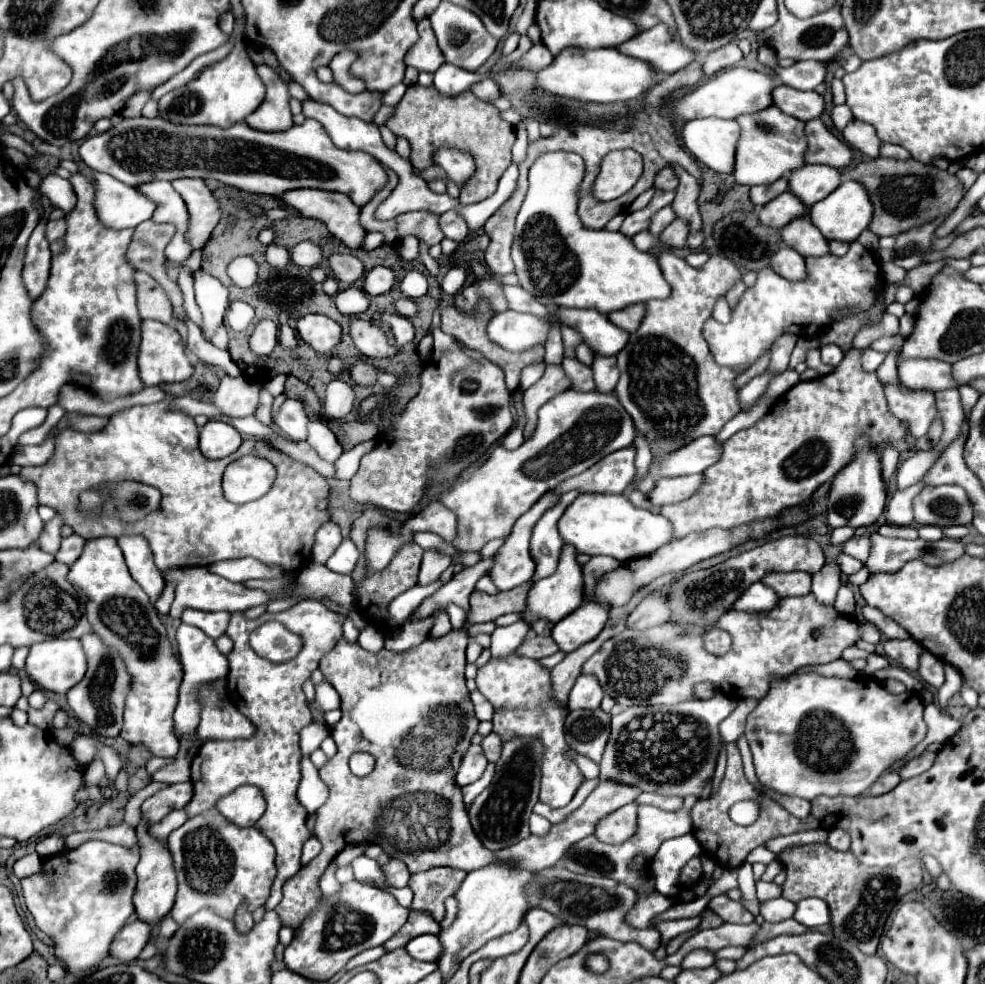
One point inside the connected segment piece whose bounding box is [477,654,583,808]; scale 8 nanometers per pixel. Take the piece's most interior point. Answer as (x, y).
(520, 690)

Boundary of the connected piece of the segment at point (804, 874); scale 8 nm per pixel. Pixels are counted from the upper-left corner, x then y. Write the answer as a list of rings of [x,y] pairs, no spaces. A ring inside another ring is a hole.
[[[807,844],[783,850],[779,860],[787,870],[783,898],[791,902],[799,902],[807,896],[823,898],[829,904],[835,934],[855,944],[865,954],[875,954],[891,908],[903,894],[921,884],[921,862],[915,858],[907,858],[891,868],[871,868],[863,866],[851,852],[837,852],[827,844]]]

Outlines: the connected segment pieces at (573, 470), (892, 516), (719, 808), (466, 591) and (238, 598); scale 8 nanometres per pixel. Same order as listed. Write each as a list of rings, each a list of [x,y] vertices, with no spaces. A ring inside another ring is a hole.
[[[571,388],[557,394],[539,408],[539,422],[531,438],[513,452],[499,444],[481,468],[441,496],[441,502],[455,510],[459,518],[459,534],[453,546],[471,552],[481,550],[489,540],[505,538],[515,520],[547,490],[553,490],[561,480],[591,468],[599,458],[631,446],[635,436],[637,430],[631,416],[623,410],[613,392],[579,392]]]
[[[919,480],[917,484],[913,484],[911,488],[907,490],[901,490],[901,492],[895,492],[893,498],[887,502],[887,520],[891,524],[901,524],[901,526],[909,526],[913,522],[913,496],[925,488],[923,480]]]
[[[727,744],[727,772],[725,778],[721,782],[721,788],[717,794],[709,796],[709,798],[701,798],[695,804],[695,810],[691,810],[693,816],[693,836],[697,838],[697,842],[701,844],[703,852],[709,854],[715,862],[719,862],[725,868],[739,868],[745,862],[745,856],[765,844],[767,840],[775,838],[775,836],[785,836],[785,834],[793,834],[793,832],[803,832],[803,830],[811,830],[819,826],[819,820],[815,820],[815,816],[809,816],[807,820],[799,820],[793,814],[789,814],[785,808],[779,808],[773,800],[765,800],[761,806],[761,814],[757,818],[755,824],[751,826],[739,826],[729,818],[729,808],[739,802],[739,800],[747,800],[747,798],[757,798],[757,790],[747,782],[745,774],[743,774],[743,766],[741,766],[741,754],[737,744]]]
[[[489,556],[489,558],[481,558],[475,566],[471,568],[465,568],[463,572],[455,574],[451,582],[447,582],[441,590],[437,590],[433,596],[425,598],[423,604],[413,612],[413,616],[417,618],[427,618],[433,614],[435,608],[445,608],[449,602],[455,602],[457,606],[463,606],[467,610],[469,606],[469,594],[473,592],[475,588],[475,582],[485,576],[491,566],[495,564],[495,556]]]
[[[179,568],[179,570],[169,570],[165,574],[165,580],[173,580],[177,582],[177,590],[175,590],[175,599],[171,605],[169,614],[172,618],[180,619],[181,614],[186,608],[195,608],[203,612],[235,612],[235,610],[249,610],[253,606],[259,606],[263,602],[271,602],[273,598],[269,598],[263,590],[249,590],[243,588],[243,584],[235,584],[229,582],[213,572],[209,572],[207,568]]]

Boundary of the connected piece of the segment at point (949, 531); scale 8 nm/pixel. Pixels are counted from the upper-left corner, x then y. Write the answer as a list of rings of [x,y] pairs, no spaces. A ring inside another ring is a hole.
[[[962,525],[944,527],[942,530],[944,537],[952,539],[962,539],[969,533],[969,528]]]

